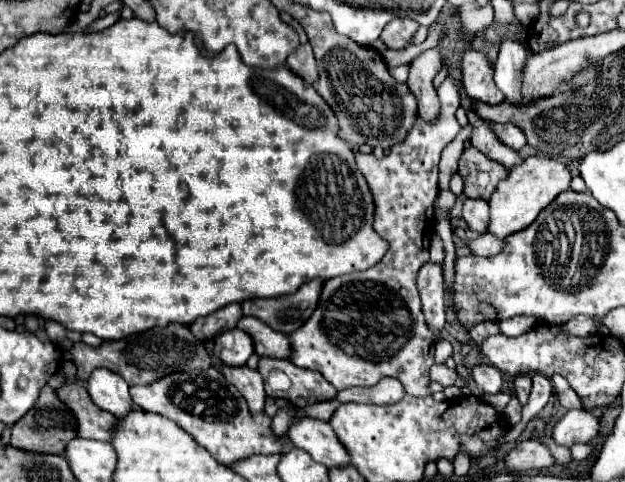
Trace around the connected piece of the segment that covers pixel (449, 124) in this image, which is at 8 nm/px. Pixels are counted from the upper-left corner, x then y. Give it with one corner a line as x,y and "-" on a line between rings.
448,76
437,88
440,99
440,116
434,124
416,118
406,142
392,146
390,154
377,158
373,153
356,154
356,166
368,182
374,198
374,230
389,243
388,256
366,272
346,274
326,280
318,308
312,318
290,334
292,342
292,362
306,370
320,372
336,390
352,386
374,386
382,378
390,376
402,382
406,394
416,398
430,396
430,376
428,370
434,364
434,334
428,330
420,306
420,294
416,288
416,276
422,264
428,262
428,246
434,234
434,200
438,196
438,162
446,144
458,134
460,124
456,122
456,110
461,106
460,88

